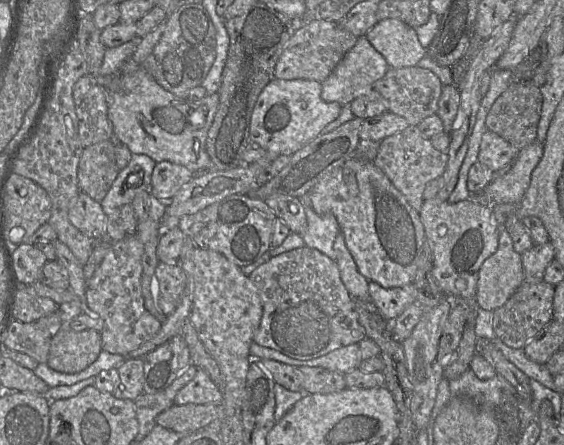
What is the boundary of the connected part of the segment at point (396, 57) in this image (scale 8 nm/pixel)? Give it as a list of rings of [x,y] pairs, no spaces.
[[[395,18],[378,21],[365,37],[392,68],[417,66],[427,54],[416,30]]]

